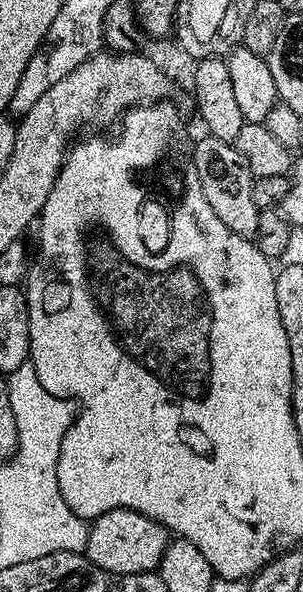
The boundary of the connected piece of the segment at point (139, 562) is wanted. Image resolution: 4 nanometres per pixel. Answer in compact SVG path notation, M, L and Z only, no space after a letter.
M128 508L109 510L89 523L84 557L113 574L149 574L157 571L172 541L166 527Z

